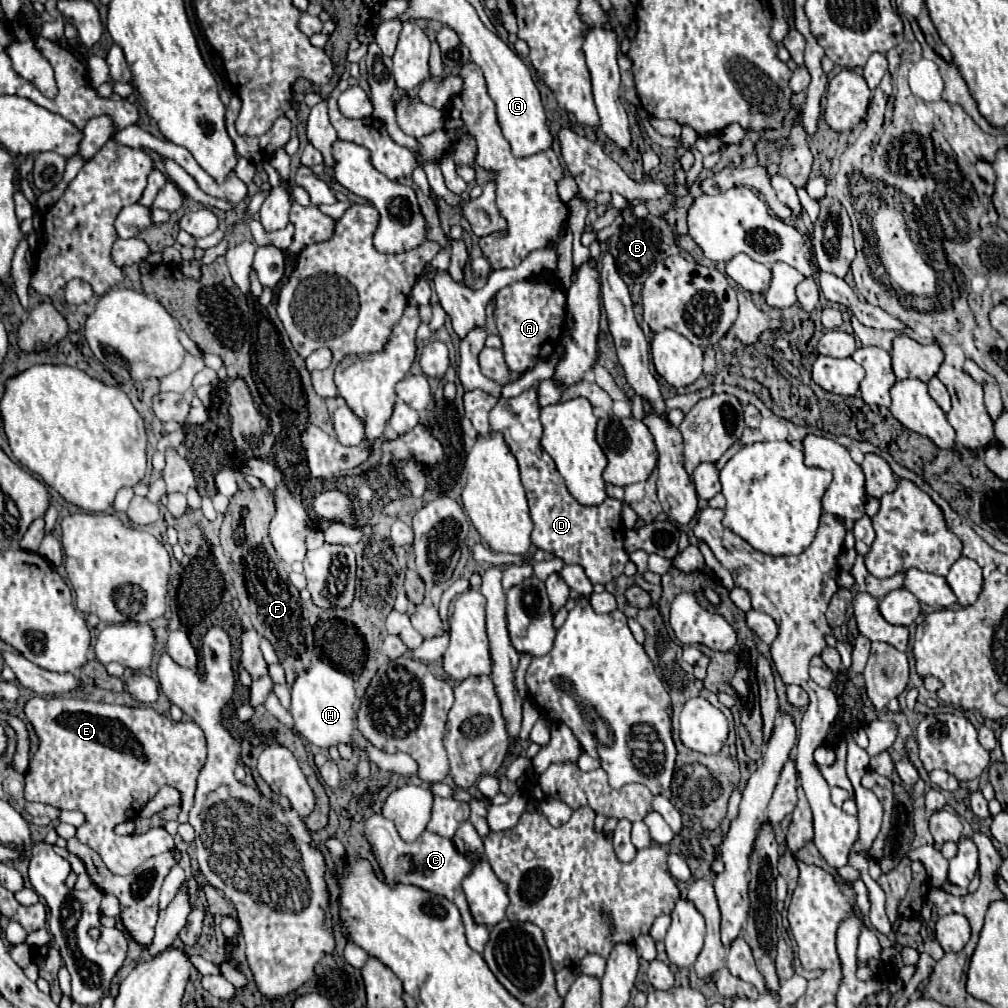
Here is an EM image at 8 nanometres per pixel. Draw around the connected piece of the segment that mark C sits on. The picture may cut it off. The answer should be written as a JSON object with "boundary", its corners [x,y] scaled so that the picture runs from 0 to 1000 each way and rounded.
{"boundary":[[[378,808],[368,810],[362,815],[362,829],[364,829],[366,837],[370,839],[372,851],[376,855],[376,861],[378,861],[382,873],[386,877],[410,877],[410,879],[416,879],[420,883],[426,883],[430,887],[436,887],[436,889],[441,889],[443,893],[447,893],[457,905],[457,911],[459,911],[459,917],[461,917],[461,923],[463,923],[463,937],[471,944],[477,946],[483,933],[485,933],[485,923],[481,919],[473,919],[469,915],[467,905],[465,905],[457,875],[459,875],[459,871],[463,871],[467,867],[469,859],[467,859],[465,853],[461,853],[459,847],[453,845],[449,833],[422,823],[412,835],[404,837],[396,831],[392,817],[388,813],[380,812]]]}

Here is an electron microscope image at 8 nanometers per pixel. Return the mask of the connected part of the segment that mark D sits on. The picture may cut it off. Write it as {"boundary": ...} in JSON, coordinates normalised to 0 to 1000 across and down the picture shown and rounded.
{"boundary":[[[525,385],[519,391],[499,397],[495,395],[493,403],[485,411],[487,427],[493,427],[501,433],[501,438],[509,452],[515,458],[517,478],[523,486],[523,498],[527,516],[531,520],[527,538],[557,554],[561,560],[578,562],[586,579],[602,579],[614,569],[618,569],[624,552],[618,542],[618,518],[616,518],[616,498],[602,494],[598,500],[580,504],[576,502],[563,486],[557,470],[553,468],[549,454],[537,442],[537,419],[535,419],[535,401],[533,385]]]}

